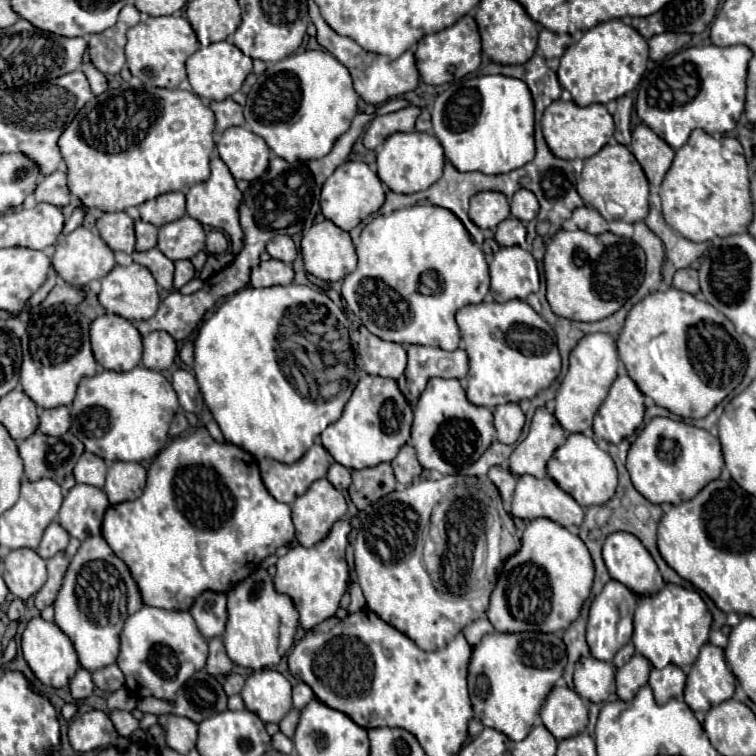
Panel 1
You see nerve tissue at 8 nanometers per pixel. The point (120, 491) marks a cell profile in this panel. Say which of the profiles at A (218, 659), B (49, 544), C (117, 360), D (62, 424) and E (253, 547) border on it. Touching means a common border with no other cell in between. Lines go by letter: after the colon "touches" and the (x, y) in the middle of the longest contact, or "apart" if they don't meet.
A: apart
B: apart
C: apart
D: apart
E: touches (139, 495)

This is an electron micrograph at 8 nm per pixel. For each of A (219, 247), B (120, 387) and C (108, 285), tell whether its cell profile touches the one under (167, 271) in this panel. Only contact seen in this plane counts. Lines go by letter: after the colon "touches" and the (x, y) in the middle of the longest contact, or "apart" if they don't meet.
A: apart
B: apart
C: touches (148, 269)

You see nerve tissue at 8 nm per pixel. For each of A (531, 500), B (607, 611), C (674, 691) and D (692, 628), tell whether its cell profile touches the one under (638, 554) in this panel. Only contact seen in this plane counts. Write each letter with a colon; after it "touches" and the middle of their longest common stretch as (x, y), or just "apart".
A: apart
B: touches (625, 586)
C: apart
D: touches (652, 594)

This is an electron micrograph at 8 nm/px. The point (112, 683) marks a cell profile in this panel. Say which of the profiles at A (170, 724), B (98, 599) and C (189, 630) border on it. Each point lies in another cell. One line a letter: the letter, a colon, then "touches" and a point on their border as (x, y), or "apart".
A: apart
B: touches (104, 666)
C: touches (122, 673)

